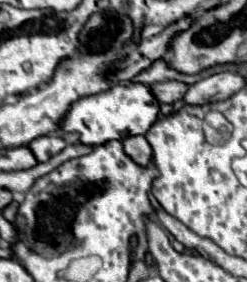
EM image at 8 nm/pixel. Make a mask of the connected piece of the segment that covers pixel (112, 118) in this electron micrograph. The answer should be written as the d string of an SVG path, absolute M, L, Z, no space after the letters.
M113 84L109 90L77 100L67 116L61 122L61 128L67 132L77 132L81 144L99 146L109 140L125 140L135 134L145 134L159 116L159 100L145 84L121 86Z

